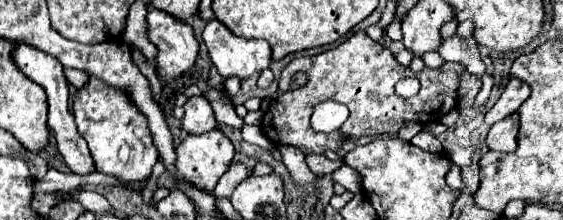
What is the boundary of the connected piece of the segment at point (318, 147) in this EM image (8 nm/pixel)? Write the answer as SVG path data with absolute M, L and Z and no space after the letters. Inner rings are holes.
M363 30L355 32L351 38L341 42L339 46L321 52L317 56L303 56L295 58L281 70L279 78L279 96L271 100L269 110L265 112L261 120L261 128L265 136L273 144L289 144L297 146L305 154L323 154L325 148L339 148L343 144L343 134L349 138L361 138L361 136L375 136L375 134L397 134L399 126L409 120L417 120L421 124L437 122L441 116L445 116L449 110L453 110L457 102L457 86L459 86L459 76L465 68L459 68L459 64L445 64L441 70L431 70L425 68L421 72L411 72L409 68L401 66L395 56L373 42ZM303 70L309 76L307 86L299 90L291 90L289 82L291 76ZM413 76L421 82L421 90L413 98L401 98L395 94L393 86L401 80ZM323 100L337 100L349 108L349 118L345 124L329 134L319 134L313 132L309 118L313 112L313 106L323 102Z

